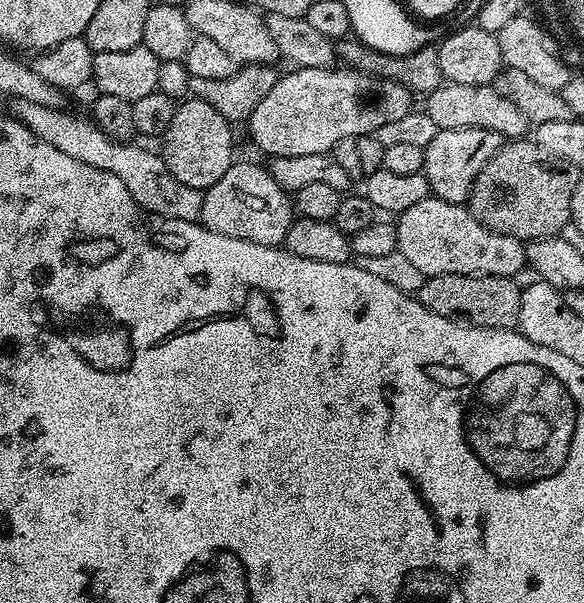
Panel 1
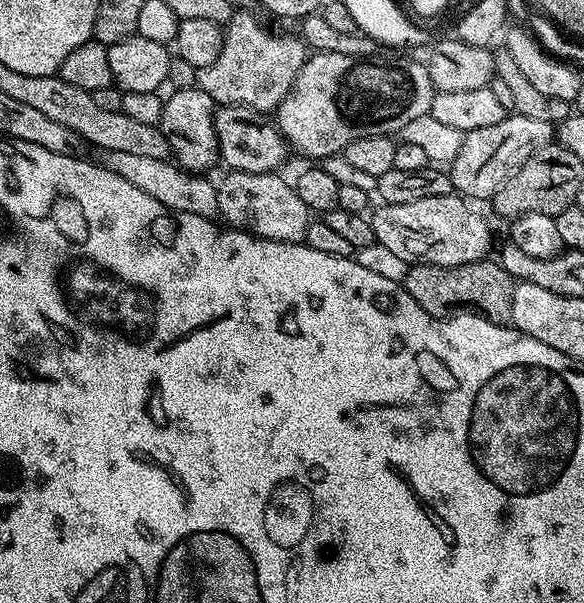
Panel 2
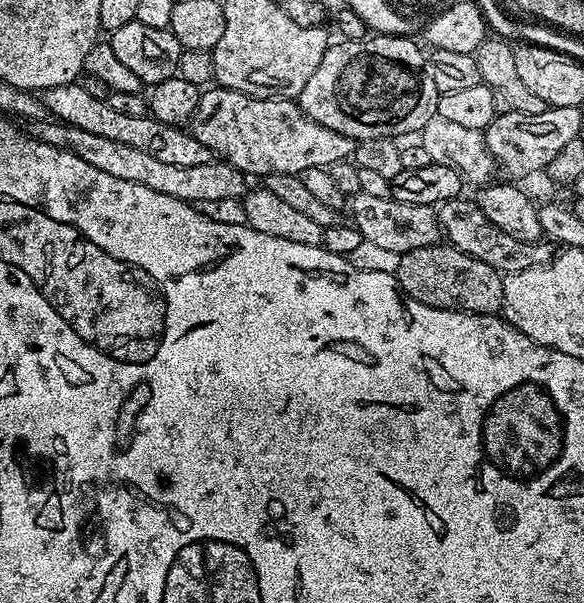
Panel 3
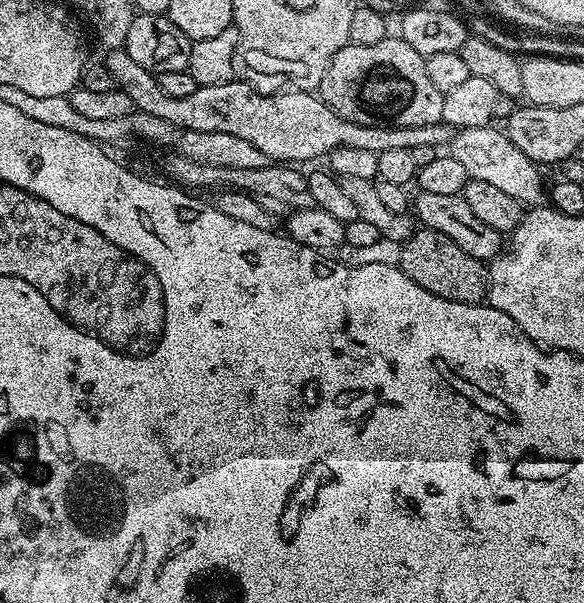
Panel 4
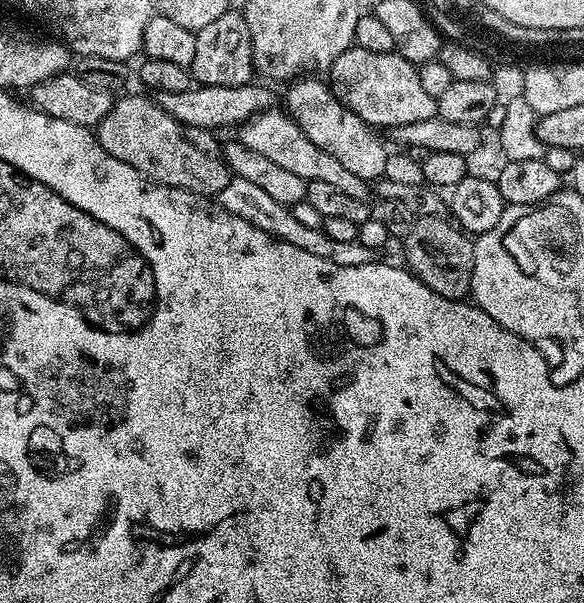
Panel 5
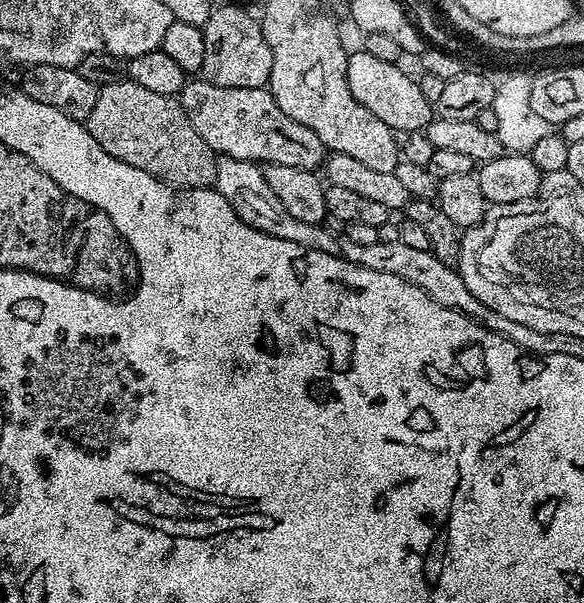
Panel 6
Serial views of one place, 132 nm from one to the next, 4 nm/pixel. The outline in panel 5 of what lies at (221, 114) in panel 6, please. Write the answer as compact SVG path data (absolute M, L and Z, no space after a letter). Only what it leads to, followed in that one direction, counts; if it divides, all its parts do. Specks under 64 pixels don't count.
M276 111L260 112L251 120L239 125L238 139L242 146L250 146L250 150L256 151L257 154L266 154L266 158L282 166L282 170L290 170L303 180L327 182L345 194L350 194L350 198L362 200L369 195L367 192L370 192L370 188L366 181L350 174L350 170L344 169L331 154L326 154L326 150L314 146L314 142L310 142L310 138L300 129L299 123L287 111Z

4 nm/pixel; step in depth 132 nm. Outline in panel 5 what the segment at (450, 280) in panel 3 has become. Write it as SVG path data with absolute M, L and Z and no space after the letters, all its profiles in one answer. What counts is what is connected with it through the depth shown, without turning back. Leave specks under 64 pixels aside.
M443 215L415 217L409 223L402 243L403 263L408 271L426 286L430 286L434 294L442 294L442 298L447 300L464 300L471 293L476 246L473 237L457 227L451 219Z

